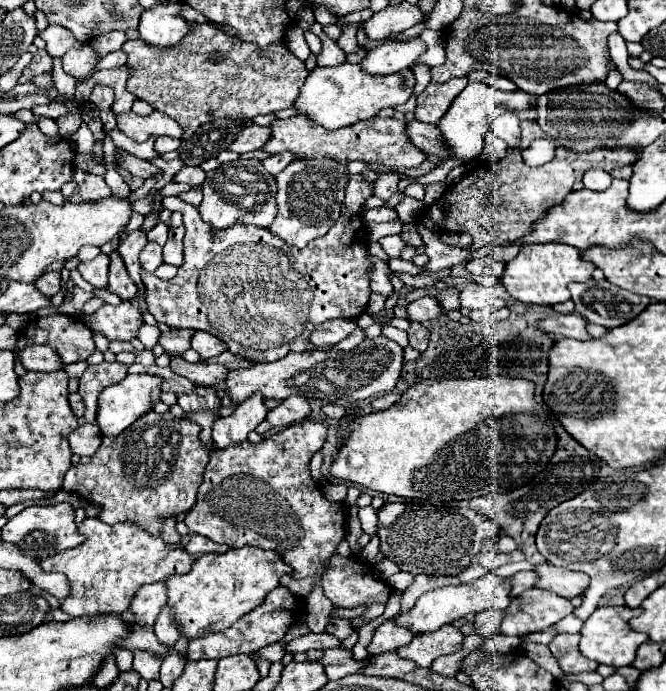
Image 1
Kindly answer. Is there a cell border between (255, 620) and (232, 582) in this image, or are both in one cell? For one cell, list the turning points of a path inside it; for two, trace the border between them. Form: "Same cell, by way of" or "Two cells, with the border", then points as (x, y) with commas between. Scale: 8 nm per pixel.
Two cells, with the border (189, 640), (203, 637), (210, 631), (225, 631), (227, 628), (231, 628), (240, 617), (247, 615), (256, 607), (262, 605), (266, 597), (280, 585)

